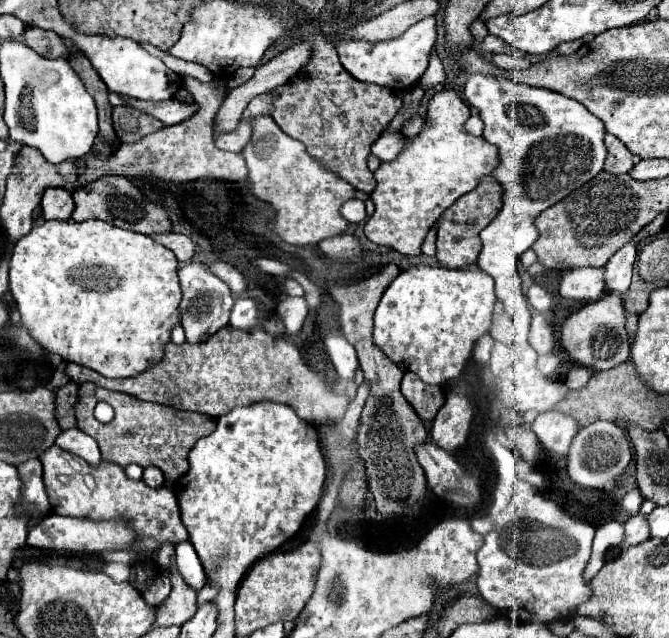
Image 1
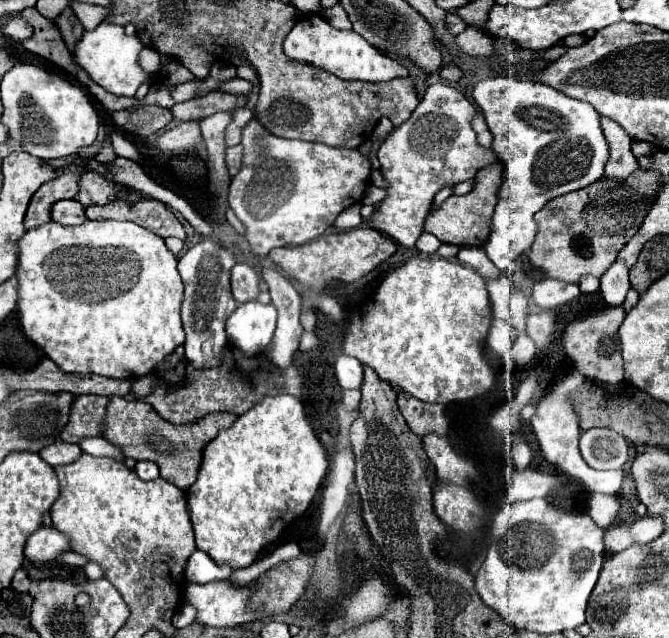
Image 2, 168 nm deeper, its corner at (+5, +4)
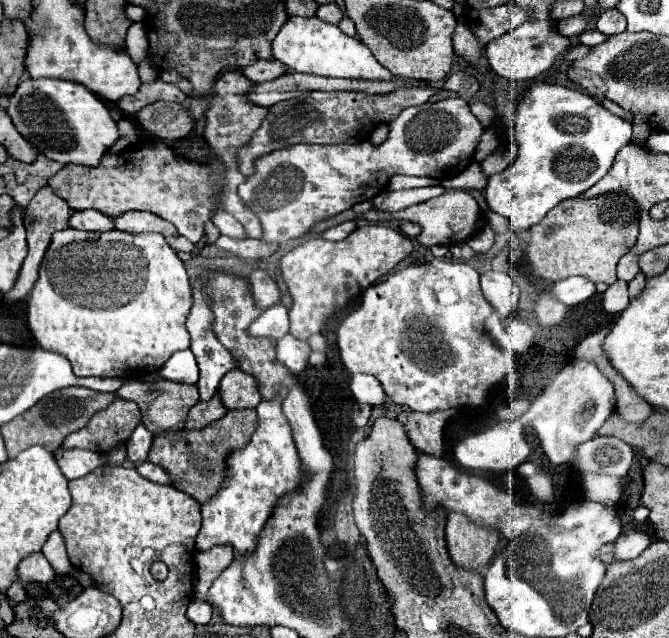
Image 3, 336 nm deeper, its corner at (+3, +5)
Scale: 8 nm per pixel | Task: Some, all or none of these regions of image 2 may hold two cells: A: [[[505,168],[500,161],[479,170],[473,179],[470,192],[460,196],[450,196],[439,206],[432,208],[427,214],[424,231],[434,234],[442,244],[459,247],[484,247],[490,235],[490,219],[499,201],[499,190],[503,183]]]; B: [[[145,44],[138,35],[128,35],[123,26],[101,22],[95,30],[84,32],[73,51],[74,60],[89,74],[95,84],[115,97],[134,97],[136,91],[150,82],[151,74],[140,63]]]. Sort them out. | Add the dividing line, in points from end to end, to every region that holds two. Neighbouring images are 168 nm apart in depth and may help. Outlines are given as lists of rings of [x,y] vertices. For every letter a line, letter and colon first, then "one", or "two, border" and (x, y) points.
A: one
B: one

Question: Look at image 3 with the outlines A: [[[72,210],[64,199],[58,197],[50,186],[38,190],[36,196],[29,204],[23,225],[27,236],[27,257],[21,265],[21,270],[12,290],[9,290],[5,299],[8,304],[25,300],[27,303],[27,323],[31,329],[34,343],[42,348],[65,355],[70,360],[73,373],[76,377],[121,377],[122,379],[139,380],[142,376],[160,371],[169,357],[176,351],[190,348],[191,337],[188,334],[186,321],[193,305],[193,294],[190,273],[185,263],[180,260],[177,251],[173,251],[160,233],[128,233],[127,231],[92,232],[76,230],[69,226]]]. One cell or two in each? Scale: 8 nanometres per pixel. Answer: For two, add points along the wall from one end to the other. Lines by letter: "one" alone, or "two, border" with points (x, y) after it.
A: two, border (69, 226), (57, 230), (51, 236), (51, 240), (39, 264), (38, 276), (26, 300)

